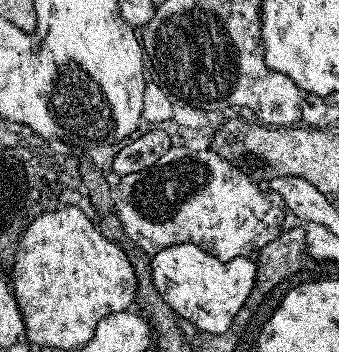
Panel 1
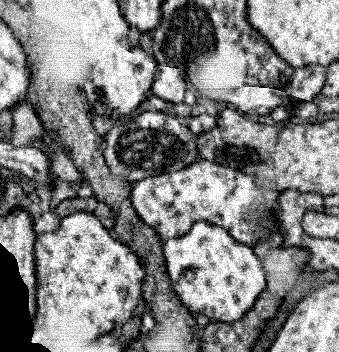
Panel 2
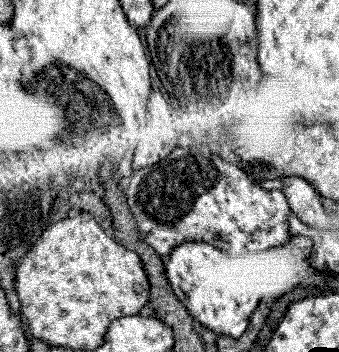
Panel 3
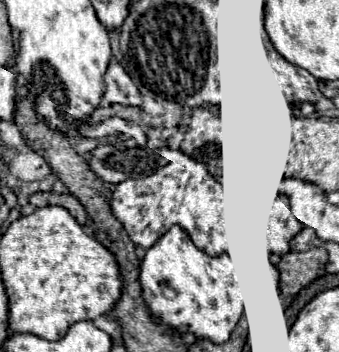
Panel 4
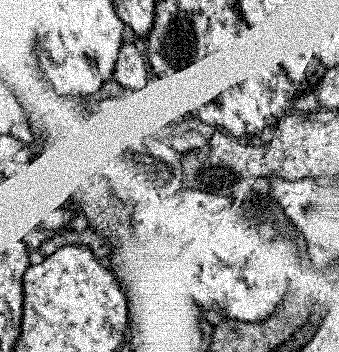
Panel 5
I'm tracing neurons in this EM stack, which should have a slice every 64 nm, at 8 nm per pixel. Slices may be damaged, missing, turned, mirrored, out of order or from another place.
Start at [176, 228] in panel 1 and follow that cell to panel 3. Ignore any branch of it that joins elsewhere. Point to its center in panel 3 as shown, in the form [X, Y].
[195, 195]

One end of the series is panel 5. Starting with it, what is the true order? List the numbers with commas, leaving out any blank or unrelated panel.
5, 2, 4, 1, 3

